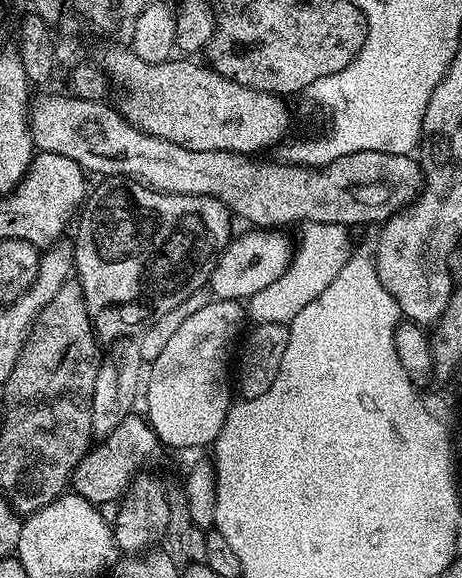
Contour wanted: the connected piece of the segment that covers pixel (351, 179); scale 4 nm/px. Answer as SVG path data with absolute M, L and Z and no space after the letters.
M42 95L29 106L30 136L38 151L60 153L76 161L87 173L95 171L98 177L121 177L154 191L167 191L177 195L207 195L220 201L230 210L231 216L240 218L254 229L286 229L289 223L297 225L340 224L347 227L375 223L380 225L391 216L399 214L417 198L425 184L421 162L413 156L377 153L366 150L346 154L330 162L327 167L313 169L298 164L256 163L253 158L236 151L193 151L172 141L136 130L106 101L79 99L77 97Z

